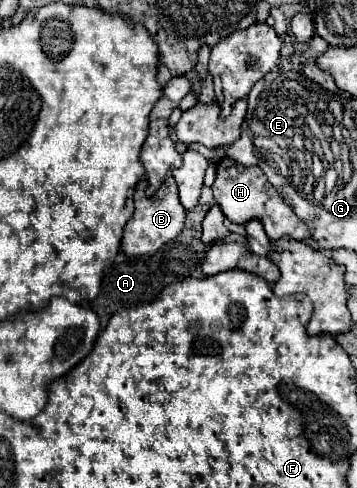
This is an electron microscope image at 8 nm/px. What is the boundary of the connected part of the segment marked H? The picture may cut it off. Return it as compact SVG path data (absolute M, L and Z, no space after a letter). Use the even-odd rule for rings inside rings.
M224 157L218 163L216 181L212 185L212 191L214 191L216 203L220 205L220 209L224 211L224 215L232 223L244 225L250 219L260 219L264 229L266 229L266 235L270 239L280 239L284 235L288 235L292 239L298 239L298 241L308 239L308 227L282 201L280 193L268 183L268 179L266 179L266 175L262 173L260 167L242 167L242 165L236 165L232 159Z

